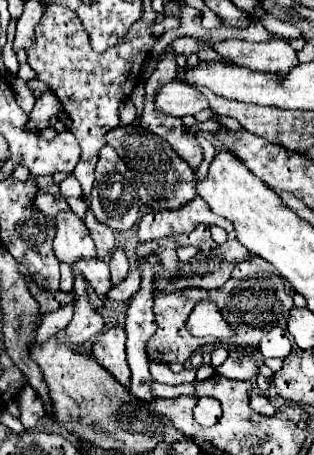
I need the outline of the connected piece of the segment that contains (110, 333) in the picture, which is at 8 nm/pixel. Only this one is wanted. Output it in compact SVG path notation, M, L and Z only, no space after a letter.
M109 327L103 331L97 341L93 343L93 357L113 375L121 385L129 385L129 367L125 355L125 329L123 327Z

